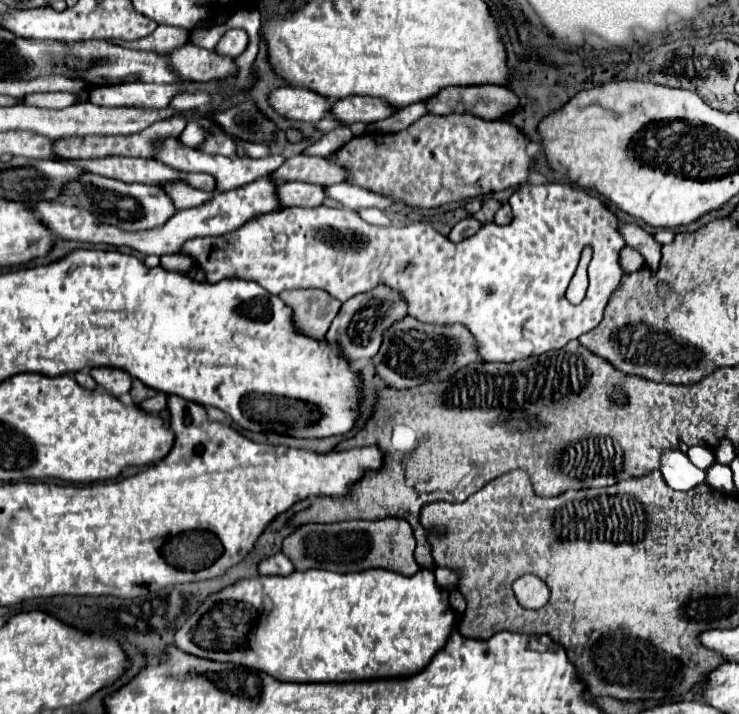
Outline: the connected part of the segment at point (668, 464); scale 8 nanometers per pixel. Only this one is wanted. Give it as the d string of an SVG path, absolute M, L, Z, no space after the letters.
M679 449L663 451L659 471L661 471L663 479L667 481L667 485L677 491L689 491L689 489L695 489L695 487L707 483L705 471L697 469L687 459L687 455Z

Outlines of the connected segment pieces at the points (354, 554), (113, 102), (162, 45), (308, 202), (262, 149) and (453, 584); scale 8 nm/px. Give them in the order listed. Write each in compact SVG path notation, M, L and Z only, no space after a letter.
M399 519L343 521L333 525L307 523L297 531L293 531L283 541L283 553L295 563L297 571L327 569L337 573L349 573L349 571L383 567L403 575L415 575L421 567L415 563L413 551L415 551L413 529L411 525L407 525L407 521L399 521Z
M119 83L103 85L89 91L89 101L107 107L141 107L163 109L175 95L183 93L181 85L149 85L149 83Z
M159 25L151 35L147 35L147 37L134 42L115 39L108 41L130 49L147 49L147 51L157 51L157 53L169 53L171 49L177 49L179 45L185 45L189 41L189 31L179 29L179 27Z
M287 181L279 187L279 201L283 201L285 207L319 207L327 201L327 193L319 185Z
M239 141L239 145L241 145L251 157L267 157L267 155L271 155L269 147L263 145L263 143L245 143L245 141Z
M437 567L435 569L435 579L437 579L437 585L441 587L447 587L447 589L457 589L459 585L459 573L455 573L453 569L445 569L445 567Z

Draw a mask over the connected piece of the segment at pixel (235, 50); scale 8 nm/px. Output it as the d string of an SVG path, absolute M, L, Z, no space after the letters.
M229 29L221 37L221 41L219 41L215 51L223 53L223 55L237 57L237 55L241 55L247 49L247 41L249 41L249 37L247 37L247 33L243 29Z

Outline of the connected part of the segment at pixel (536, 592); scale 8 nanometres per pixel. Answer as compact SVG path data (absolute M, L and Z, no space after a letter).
M523 575L513 583L519 605L527 609L541 609L549 601L549 589L537 575Z

